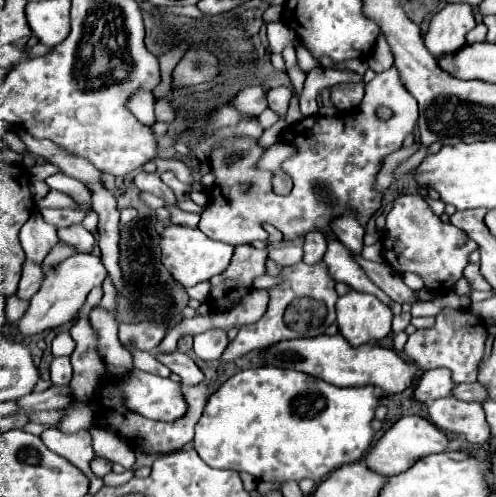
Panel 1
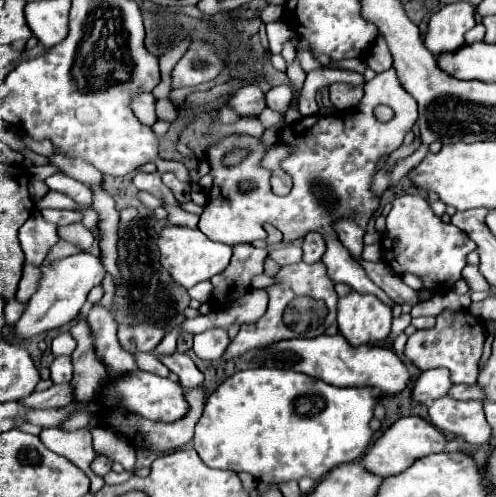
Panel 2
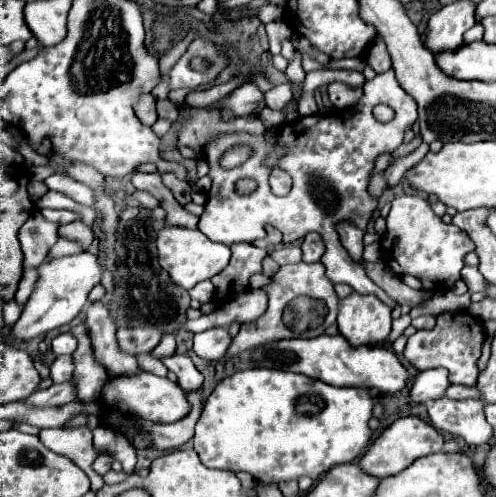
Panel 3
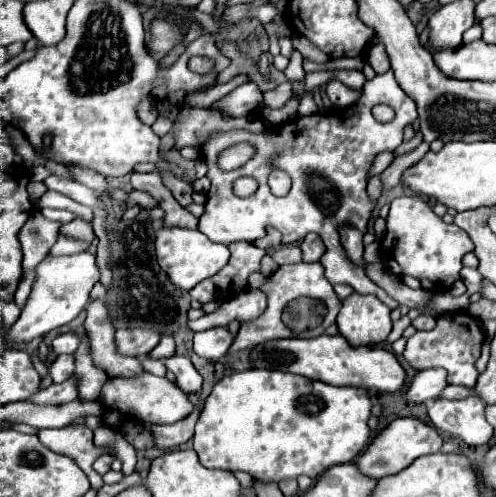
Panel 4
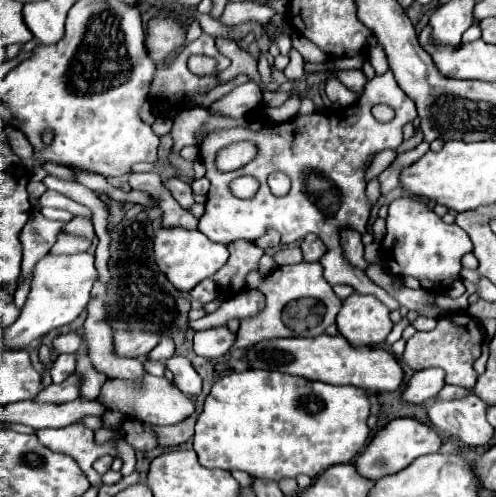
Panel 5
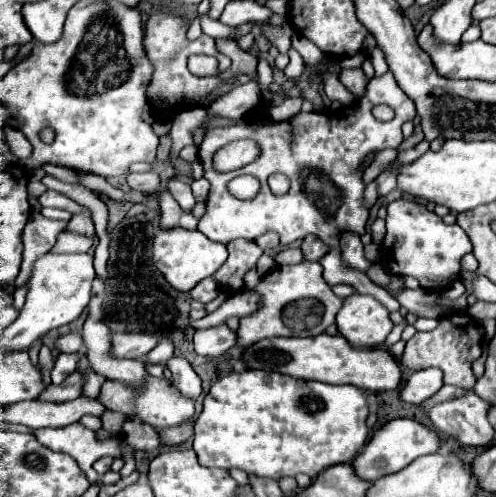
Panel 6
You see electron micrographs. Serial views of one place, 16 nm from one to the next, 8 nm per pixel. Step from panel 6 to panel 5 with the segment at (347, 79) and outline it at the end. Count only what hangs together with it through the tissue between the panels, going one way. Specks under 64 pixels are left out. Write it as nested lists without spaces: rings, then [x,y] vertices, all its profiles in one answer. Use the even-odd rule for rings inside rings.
[[[336,70],[334,76],[344,84],[348,86],[350,90],[362,94],[362,88],[366,84],[366,76],[362,74],[362,70]]]

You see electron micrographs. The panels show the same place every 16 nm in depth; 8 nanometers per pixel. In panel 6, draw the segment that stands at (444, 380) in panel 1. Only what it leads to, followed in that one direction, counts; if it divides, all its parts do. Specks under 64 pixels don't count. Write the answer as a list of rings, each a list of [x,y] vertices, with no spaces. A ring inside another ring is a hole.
[[[428,368],[428,370],[418,370],[410,374],[408,382],[404,384],[400,392],[400,398],[408,404],[422,404],[444,386],[442,376],[444,374],[440,368]]]

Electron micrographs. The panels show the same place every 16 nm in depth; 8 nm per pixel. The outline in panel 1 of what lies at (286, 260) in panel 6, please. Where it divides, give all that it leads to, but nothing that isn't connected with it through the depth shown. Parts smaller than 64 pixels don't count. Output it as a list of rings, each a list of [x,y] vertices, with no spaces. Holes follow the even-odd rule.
[[[270,246],[268,258],[274,260],[280,266],[292,266],[296,262],[302,262],[302,248],[296,246]]]

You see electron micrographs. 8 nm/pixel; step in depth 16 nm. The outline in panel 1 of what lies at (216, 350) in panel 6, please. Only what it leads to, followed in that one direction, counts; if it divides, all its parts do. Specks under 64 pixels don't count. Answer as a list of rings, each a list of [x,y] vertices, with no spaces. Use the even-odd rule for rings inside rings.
[[[208,330],[194,336],[194,352],[202,360],[218,360],[228,346],[228,336],[224,330]]]

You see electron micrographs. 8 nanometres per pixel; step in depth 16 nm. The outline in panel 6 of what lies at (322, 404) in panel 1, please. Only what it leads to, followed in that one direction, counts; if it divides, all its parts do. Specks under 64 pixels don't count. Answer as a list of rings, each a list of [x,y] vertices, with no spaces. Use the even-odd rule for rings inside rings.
[[[246,370],[220,378],[204,398],[204,410],[196,418],[194,450],[202,466],[208,468],[240,468],[260,478],[280,480],[284,476],[308,474],[316,478],[322,470],[352,462],[368,440],[368,400],[356,386],[332,386],[324,382],[308,382],[280,372]]]

